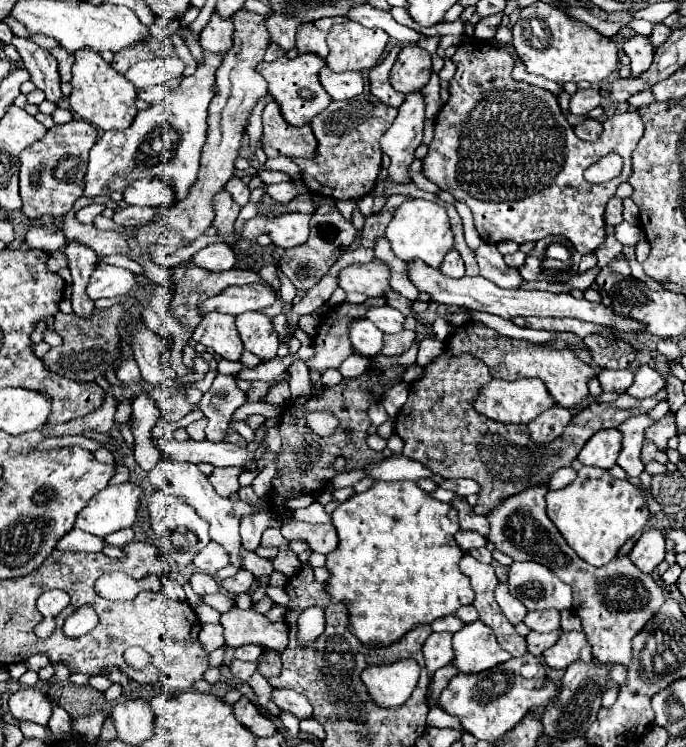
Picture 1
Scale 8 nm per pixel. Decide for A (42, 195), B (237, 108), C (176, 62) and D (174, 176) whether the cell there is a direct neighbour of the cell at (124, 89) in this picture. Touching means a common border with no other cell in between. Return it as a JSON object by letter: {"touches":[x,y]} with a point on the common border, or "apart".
{"A":{"touches":[87,121]},"B":"apart","C":{"touches":[128,80]},"D":{"touches":[125,128]}}

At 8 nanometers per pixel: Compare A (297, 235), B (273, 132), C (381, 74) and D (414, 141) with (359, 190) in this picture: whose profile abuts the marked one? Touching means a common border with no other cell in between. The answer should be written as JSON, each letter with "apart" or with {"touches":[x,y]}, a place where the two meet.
{"A":"apart","B":{"touches":[316,147]},"C":{"touches":[382,102]},"D":{"touches":[386,131]}}

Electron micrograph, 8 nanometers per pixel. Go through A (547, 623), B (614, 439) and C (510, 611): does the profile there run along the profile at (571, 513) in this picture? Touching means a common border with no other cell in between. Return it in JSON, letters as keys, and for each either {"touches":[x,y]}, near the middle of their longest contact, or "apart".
{"A":"apart","B":{"touches":[596,467]},"C":"apart"}

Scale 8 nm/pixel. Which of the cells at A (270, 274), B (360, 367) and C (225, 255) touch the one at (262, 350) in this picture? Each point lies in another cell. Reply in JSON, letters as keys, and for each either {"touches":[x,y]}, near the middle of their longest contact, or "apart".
{"A":"apart","B":"apart","C":"apart"}

